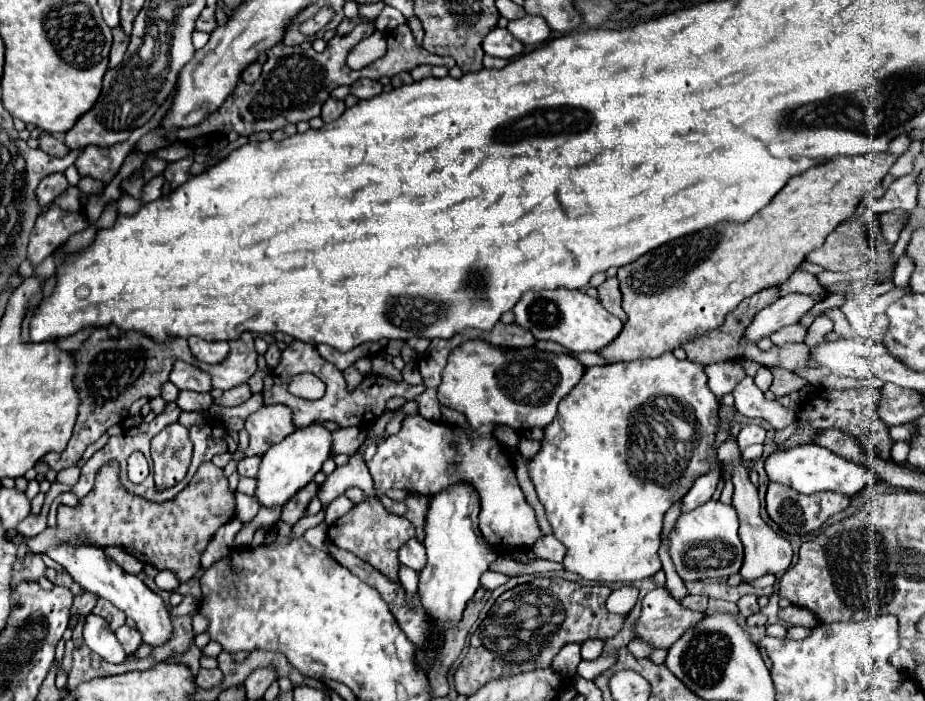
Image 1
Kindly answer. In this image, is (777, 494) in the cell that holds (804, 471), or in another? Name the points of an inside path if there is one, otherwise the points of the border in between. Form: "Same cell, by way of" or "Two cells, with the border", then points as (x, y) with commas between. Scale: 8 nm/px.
Two cells, with the border (771, 481), (789, 486), (800, 494), (810, 495), (816, 492), (832, 491), (842, 493), (850, 498)

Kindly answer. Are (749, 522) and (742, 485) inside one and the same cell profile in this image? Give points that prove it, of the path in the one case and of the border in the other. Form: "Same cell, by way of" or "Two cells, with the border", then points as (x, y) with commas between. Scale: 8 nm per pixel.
Same cell, by way of (743, 504)

